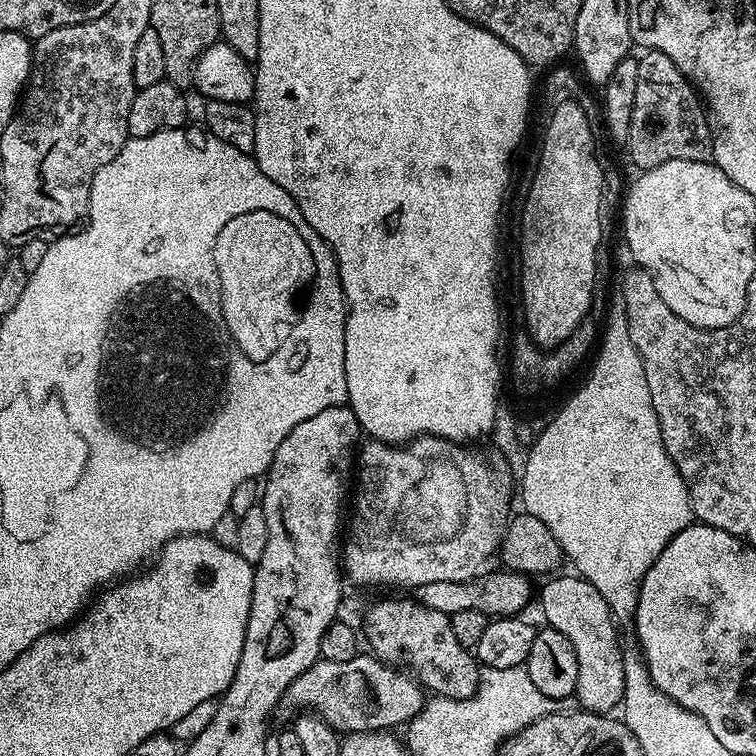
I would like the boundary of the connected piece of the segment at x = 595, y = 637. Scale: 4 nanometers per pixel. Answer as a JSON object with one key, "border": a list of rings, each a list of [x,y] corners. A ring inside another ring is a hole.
{"border":[[[571,575],[551,577],[541,592],[539,589],[538,600],[540,596],[545,623],[564,634],[574,646],[578,659],[578,682],[574,696],[580,702],[579,707],[583,711],[607,715],[621,705],[625,688],[620,634],[616,632],[618,626],[602,594],[579,575]]]}

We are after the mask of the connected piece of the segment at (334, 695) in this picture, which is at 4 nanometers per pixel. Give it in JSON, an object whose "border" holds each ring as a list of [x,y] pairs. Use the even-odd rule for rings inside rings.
{"border":[[[357,654],[348,662],[317,660],[302,674],[298,674],[294,682],[290,682],[290,686],[284,691],[283,703],[289,704],[292,708],[300,708],[296,710],[307,710],[319,716],[338,734],[379,732],[396,730],[399,724],[401,727],[413,720],[426,703],[426,692],[407,672],[399,668],[391,668],[389,664],[382,663],[371,654],[365,654],[365,656]]]}

